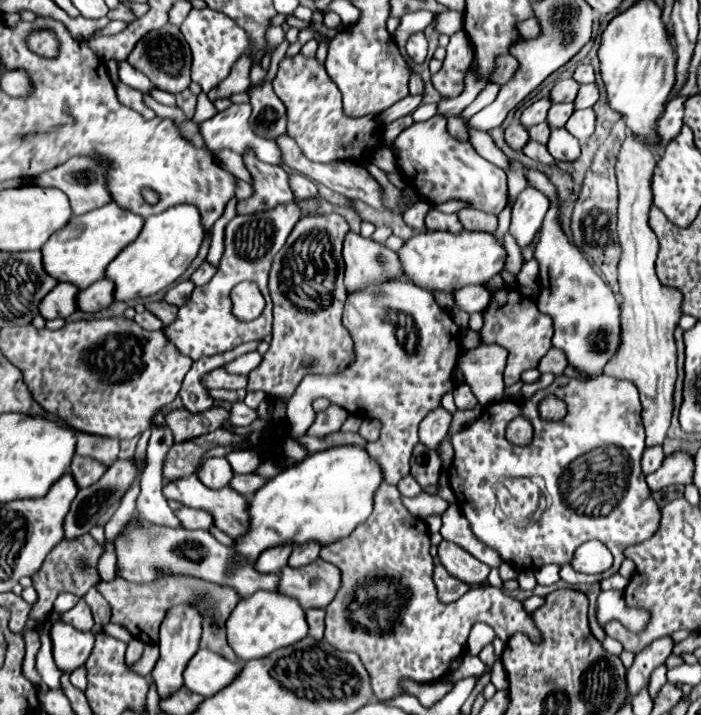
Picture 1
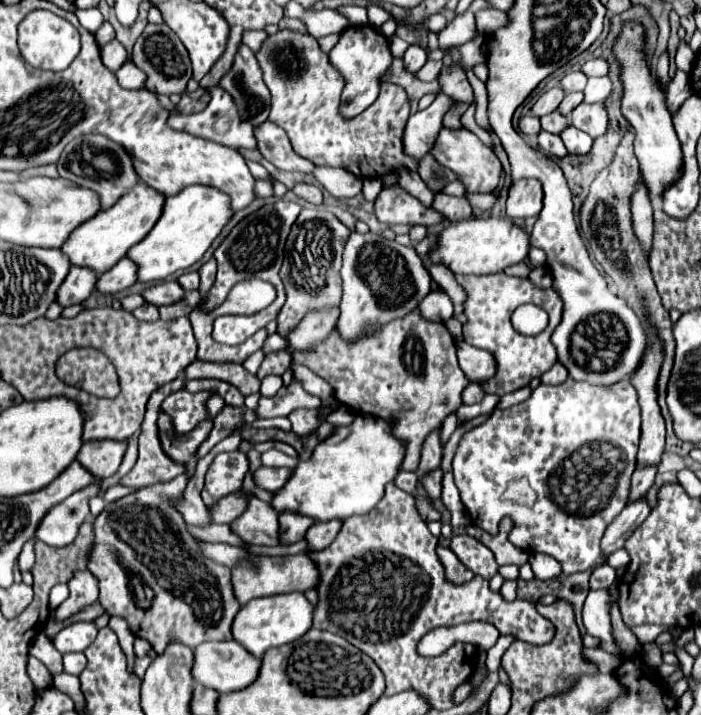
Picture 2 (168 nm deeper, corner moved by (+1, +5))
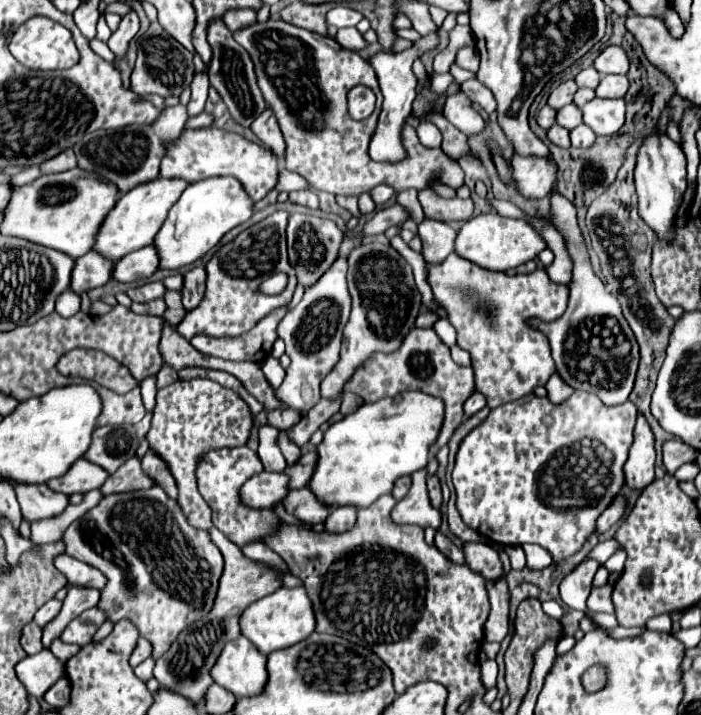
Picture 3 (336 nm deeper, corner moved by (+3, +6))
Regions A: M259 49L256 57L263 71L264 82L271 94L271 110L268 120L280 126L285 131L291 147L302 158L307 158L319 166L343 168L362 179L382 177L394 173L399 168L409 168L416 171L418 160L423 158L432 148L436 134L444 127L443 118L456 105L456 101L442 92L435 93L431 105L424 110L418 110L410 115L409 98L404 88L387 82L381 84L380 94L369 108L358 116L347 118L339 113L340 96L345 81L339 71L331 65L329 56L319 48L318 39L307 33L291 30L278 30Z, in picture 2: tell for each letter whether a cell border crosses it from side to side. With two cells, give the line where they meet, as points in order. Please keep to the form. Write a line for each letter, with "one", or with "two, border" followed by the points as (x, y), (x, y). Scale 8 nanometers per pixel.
A: two, border (409, 114), (403, 126), (401, 137), (402, 151), (407, 156), (417, 160)

